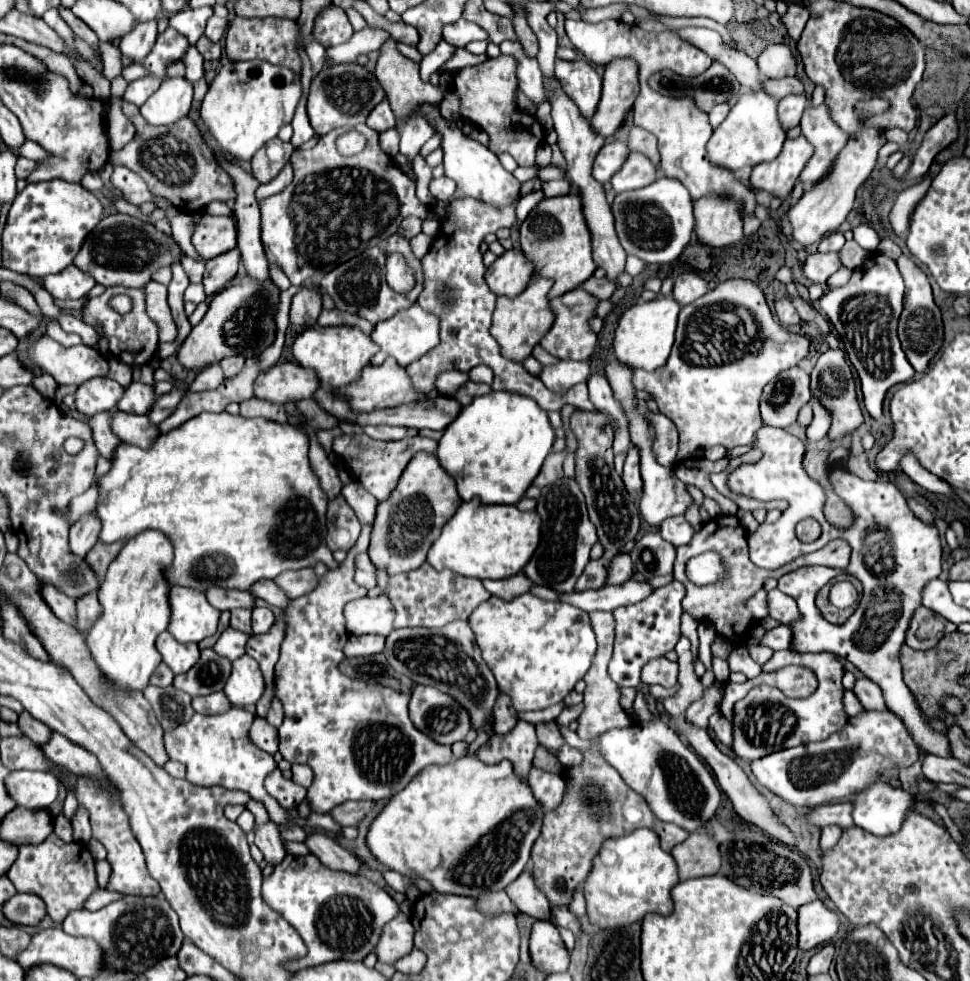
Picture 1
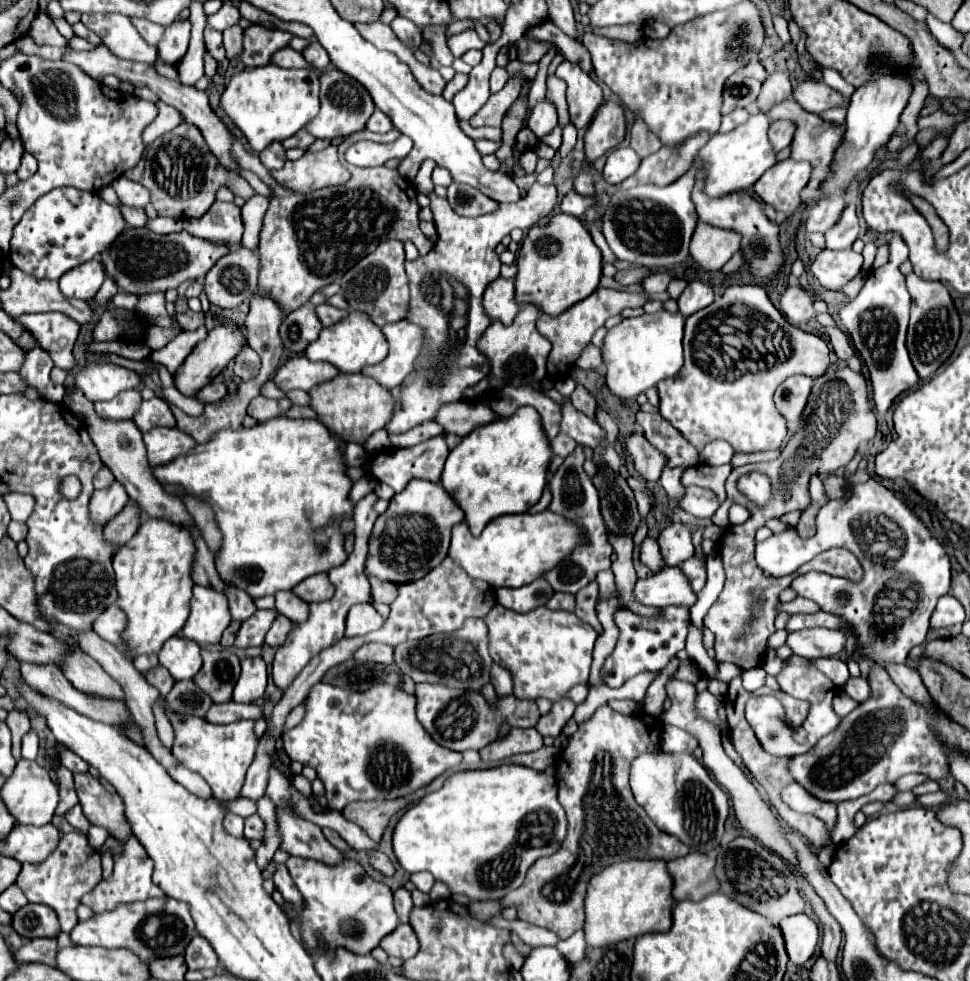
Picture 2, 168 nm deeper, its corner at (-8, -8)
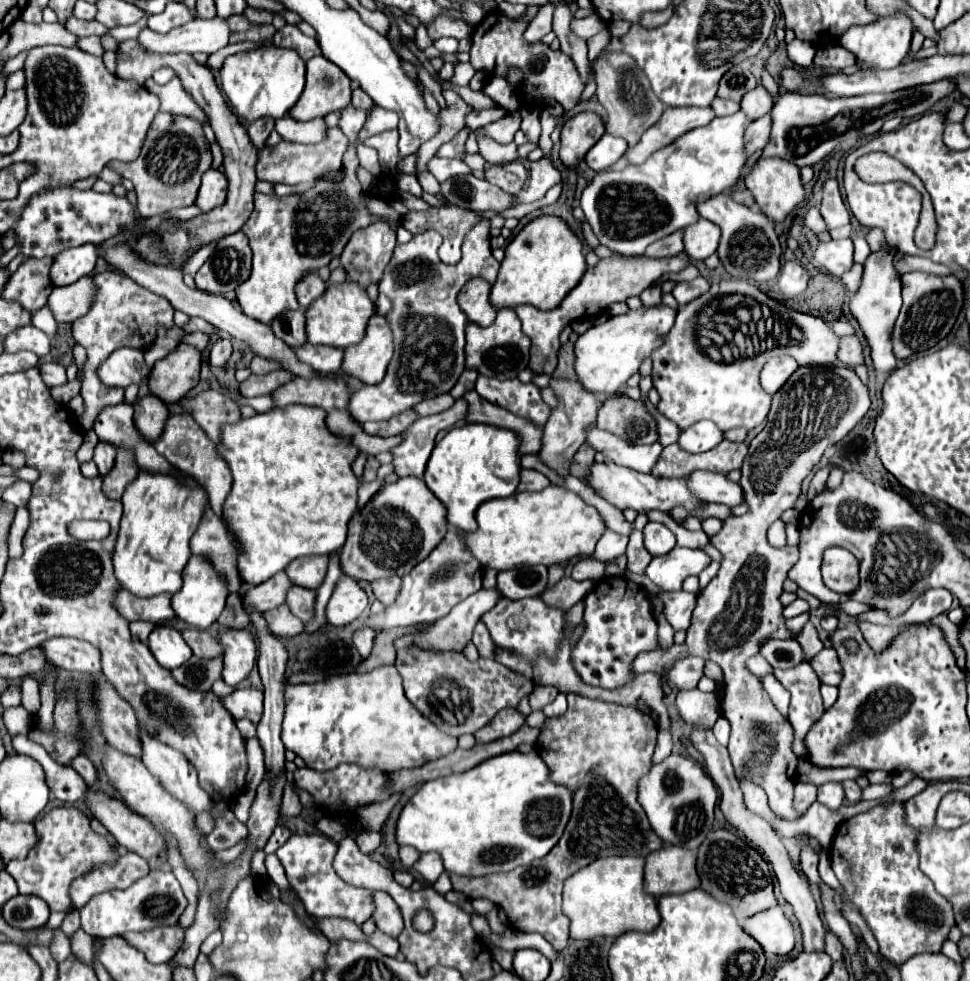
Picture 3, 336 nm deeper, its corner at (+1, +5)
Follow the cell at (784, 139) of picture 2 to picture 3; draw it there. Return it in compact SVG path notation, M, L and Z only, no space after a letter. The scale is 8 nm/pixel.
M762 116L758 118L756 122L750 122L748 128L746 128L746 134L744 134L744 152L750 156L758 150L762 150L766 144L768 144L768 138L770 138L770 126L772 126L772 120L770 116Z

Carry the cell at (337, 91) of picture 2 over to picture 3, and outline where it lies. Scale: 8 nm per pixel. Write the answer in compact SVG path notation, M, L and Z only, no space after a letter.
M316 56L306 62L304 94L292 106L290 116L302 122L320 118L328 112L346 108L350 104L350 98L350 78L328 58Z

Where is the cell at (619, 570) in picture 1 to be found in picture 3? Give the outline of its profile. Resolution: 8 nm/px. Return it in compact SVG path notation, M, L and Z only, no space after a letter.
M568 694L568 710L562 716L546 718L544 726L540 728L540 736L536 740L536 750L540 758L552 770L552 780L568 786L574 792L574 808L570 822L564 830L560 842L548 852L548 858L540 858L530 862L528 866L514 868L506 874L488 874L480 878L468 878L450 874L452 888L462 892L466 898L488 898L500 910L504 910L510 926L518 932L538 932L542 934L556 950L564 950L568 946L568 918L562 914L562 882L572 876L576 870L588 866L596 858L608 856L642 856L646 858L650 852L662 848L660 838L650 828L650 822L638 804L638 780L648 774L652 762L652 752L656 748L658 728L654 720L640 710L626 708L614 702L590 700L580 694Z

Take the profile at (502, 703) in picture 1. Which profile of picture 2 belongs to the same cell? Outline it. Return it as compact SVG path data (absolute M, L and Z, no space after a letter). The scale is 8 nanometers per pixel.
M493 665L493 679L491 679L495 691L499 697L507 697L507 695L513 695L513 681L507 673L507 669L503 669L501 665Z

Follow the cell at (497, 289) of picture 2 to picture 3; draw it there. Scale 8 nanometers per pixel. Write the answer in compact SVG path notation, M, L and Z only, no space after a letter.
M474 278L472 282L466 282L466 286L460 290L460 308L466 314L466 318L478 326L488 326L496 318L496 308L490 304L490 284L482 278Z

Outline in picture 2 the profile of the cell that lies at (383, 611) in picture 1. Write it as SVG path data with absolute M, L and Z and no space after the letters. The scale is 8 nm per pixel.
M371 603L353 605L347 615L345 637L363 637L371 631L381 629L383 623L385 623L385 617Z

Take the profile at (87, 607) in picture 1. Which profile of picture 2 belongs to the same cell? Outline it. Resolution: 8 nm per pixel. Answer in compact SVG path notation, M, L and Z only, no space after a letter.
M111 605L107 607L99 619L93 623L93 629L109 643L115 643L117 649L121 649L121 631L125 629L125 615L121 615L121 609Z

